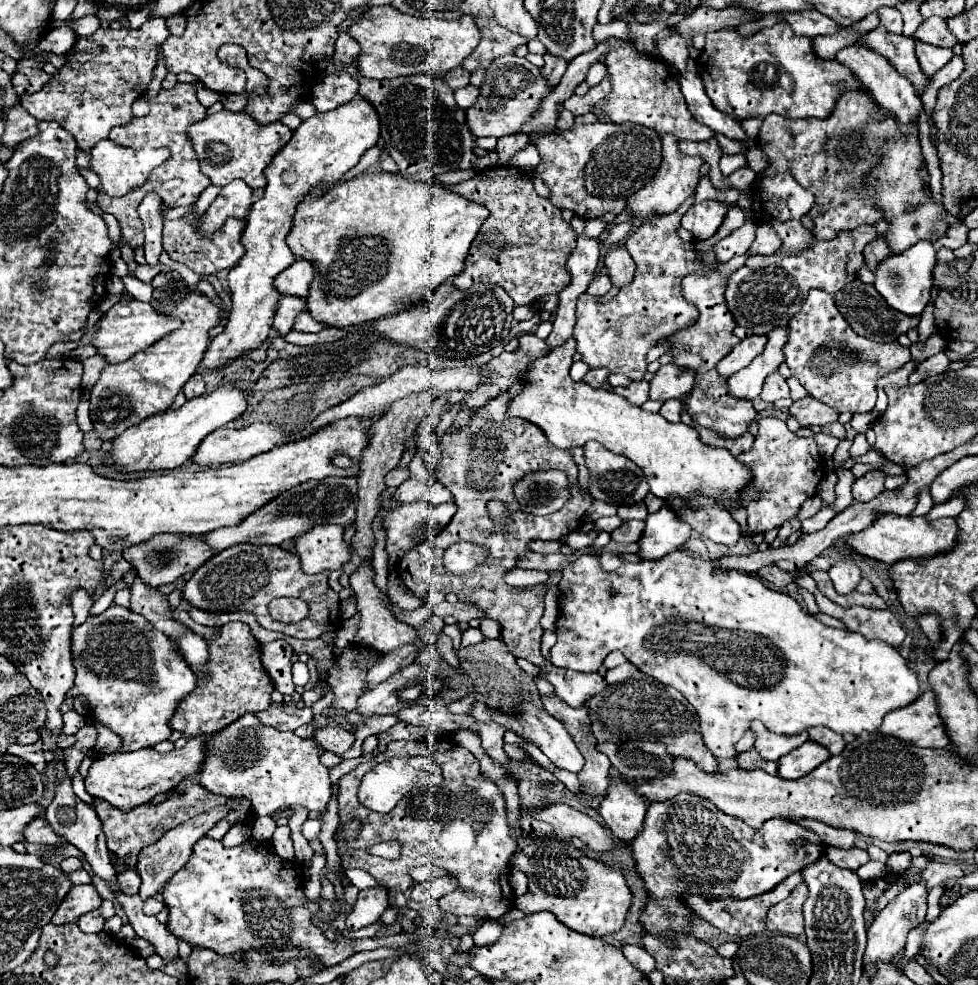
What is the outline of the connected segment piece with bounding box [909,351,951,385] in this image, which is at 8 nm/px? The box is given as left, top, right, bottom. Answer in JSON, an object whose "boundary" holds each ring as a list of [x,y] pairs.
{"boundary":[[[941,351],[941,353],[937,353],[937,355],[933,355],[933,357],[929,357],[929,359],[925,359],[923,363],[919,363],[917,365],[917,369],[909,375],[909,385],[917,385],[917,383],[921,383],[923,379],[927,379],[927,377],[933,377],[933,375],[939,375],[939,373],[945,373],[945,371],[949,371],[949,357]]]}

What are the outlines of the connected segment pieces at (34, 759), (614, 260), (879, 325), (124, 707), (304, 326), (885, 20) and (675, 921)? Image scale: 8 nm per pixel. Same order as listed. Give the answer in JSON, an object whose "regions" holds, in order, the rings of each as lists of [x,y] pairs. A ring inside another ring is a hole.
{"regions":[[[[41,741],[33,743],[33,745],[19,745],[19,743],[13,743],[13,745],[9,745],[7,753],[25,759],[25,761],[31,763],[39,773],[43,773],[45,767],[47,767],[47,763],[45,763],[45,759],[43,759],[43,751],[41,751]]],[[[625,247],[611,249],[605,257],[605,267],[609,271],[613,287],[617,287],[617,289],[627,287],[627,283],[631,283],[633,273],[635,273],[635,263]]],[[[859,279],[847,283],[841,291],[835,293],[835,305],[847,319],[847,323],[853,327],[857,335],[865,335],[873,341],[895,341],[901,333],[907,333],[911,327],[919,325],[919,317],[903,315],[901,311],[895,311],[893,307],[887,305],[887,301],[875,291],[873,285],[867,285]]],[[[111,605],[101,615],[89,615],[83,625],[75,627],[71,653],[77,677],[69,689],[69,695],[85,697],[93,719],[123,739],[123,751],[153,747],[155,743],[169,739],[169,721],[173,713],[177,711],[179,703],[197,687],[197,675],[185,663],[171,639],[155,631],[155,627],[141,615],[119,605]]],[[[303,311],[303,313],[299,313],[297,319],[295,319],[295,329],[307,331],[307,333],[317,333],[317,331],[323,329],[323,325],[321,325],[319,321],[315,321],[309,311]]],[[[881,7],[879,11],[879,19],[881,19],[881,25],[891,31],[891,33],[901,33],[901,13],[893,7]]],[[[679,793],[671,801],[653,801],[647,809],[643,831],[631,841],[637,871],[645,879],[645,887],[653,899],[641,915],[647,933],[663,935],[671,929],[689,933],[687,915],[691,909],[679,901],[683,889],[709,899],[747,899],[771,891],[785,877],[823,855],[821,839],[795,821],[775,817],[753,829],[741,819],[709,805],[703,797],[697,799],[689,793]],[[797,837],[805,837],[809,843],[795,849],[791,843]]]]}

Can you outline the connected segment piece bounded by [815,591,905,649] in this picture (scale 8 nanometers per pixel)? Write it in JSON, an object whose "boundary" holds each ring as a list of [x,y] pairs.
{"boundary":[[[815,593],[817,599],[817,607],[821,613],[827,613],[831,617],[837,617],[839,621],[845,623],[845,627],[849,631],[861,633],[865,639],[879,639],[889,643],[891,647],[899,649],[899,645],[905,639],[905,631],[899,625],[899,621],[895,619],[895,615],[889,609],[867,609],[863,606],[841,607],[837,603],[833,603],[831,599],[827,599],[823,593]]]}

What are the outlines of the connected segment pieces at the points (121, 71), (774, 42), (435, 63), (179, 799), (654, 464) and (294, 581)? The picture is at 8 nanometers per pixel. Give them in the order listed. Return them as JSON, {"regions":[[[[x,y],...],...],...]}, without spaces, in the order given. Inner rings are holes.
{"regions":[[[[151,17],[145,21],[139,29],[123,27],[119,31],[113,29],[99,29],[91,37],[79,37],[73,49],[67,53],[67,63],[63,69],[55,73],[55,77],[45,85],[39,93],[21,97],[21,105],[35,117],[35,119],[47,119],[57,121],[63,129],[67,129],[79,149],[89,151],[95,143],[109,139],[109,131],[115,125],[125,125],[131,121],[131,103],[141,97],[153,77],[153,67],[157,63],[157,47],[169,37],[169,29],[165,25],[163,17]]],[[[789,25],[763,27],[761,31],[749,36],[742,36],[735,30],[726,28],[705,35],[705,47],[697,59],[697,73],[705,85],[705,91],[715,105],[715,109],[725,115],[735,115],[735,119],[747,117],[765,117],[769,113],[787,115],[791,119],[799,117],[819,117],[825,119],[833,107],[835,99],[845,89],[863,89],[855,75],[837,61],[821,61],[815,57],[811,39],[797,37]]],[[[391,5],[367,9],[363,13],[363,17],[357,19],[349,27],[349,33],[361,45],[361,55],[359,55],[359,63],[357,63],[359,73],[369,79],[393,79],[393,77],[403,77],[403,75],[445,77],[451,69],[459,67],[479,43],[479,27],[471,19],[471,15],[461,15],[459,19],[453,19],[453,21],[423,19],[423,17],[413,17],[413,15],[405,15],[401,11],[395,11],[395,7],[391,7]]],[[[183,779],[183,783],[179,783],[177,789],[171,789],[165,793],[167,799],[163,799],[161,803],[145,803],[139,807],[133,807],[129,813],[119,811],[117,807],[111,807],[111,803],[107,803],[105,799],[93,799],[93,807],[105,827],[105,837],[107,837],[107,847],[113,855],[117,855],[119,859],[123,859],[125,865],[135,867],[137,863],[137,855],[145,845],[155,843],[157,839],[163,837],[163,833],[167,833],[171,827],[177,827],[181,823],[185,823],[187,819],[199,815],[199,813],[207,813],[209,809],[217,807],[217,805],[225,805],[231,807],[231,811],[225,815],[225,821],[229,821],[233,827],[235,825],[247,825],[251,823],[251,801],[249,799],[229,799],[223,795],[215,795],[211,791],[207,791],[205,787],[201,787],[197,781],[191,779]]],[[[569,337],[563,345],[551,349],[549,355],[535,359],[535,363],[531,363],[525,373],[527,385],[511,401],[507,413],[523,417],[541,427],[547,439],[559,449],[583,447],[587,441],[597,441],[605,449],[625,455],[645,473],[651,493],[661,499],[675,495],[687,499],[691,493],[701,491],[703,495],[715,499],[717,505],[721,505],[717,495],[723,491],[737,501],[737,493],[751,479],[747,467],[737,463],[737,459],[725,449],[703,445],[695,427],[689,427],[681,421],[671,423],[661,415],[643,411],[611,390],[594,389],[587,383],[575,383],[569,377],[573,355],[575,337]]],[[[233,545],[229,549],[223,549],[215,557],[211,557],[191,575],[191,579],[185,583],[183,599],[205,611],[241,611],[243,609],[243,611],[255,613],[257,621],[265,629],[281,631],[297,639],[317,639],[319,635],[327,631],[337,631],[341,625],[339,595],[329,587],[327,579],[329,579],[327,571],[305,575],[299,569],[297,555],[281,547]],[[273,597],[299,597],[307,601],[309,617],[291,625],[273,621],[267,611],[267,603]]]]}

